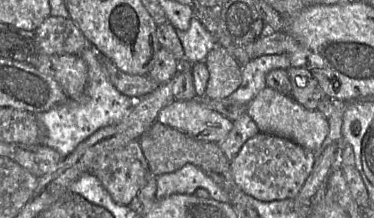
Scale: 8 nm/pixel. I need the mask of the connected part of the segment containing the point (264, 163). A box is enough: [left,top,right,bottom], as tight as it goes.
[231,132,317,201]

